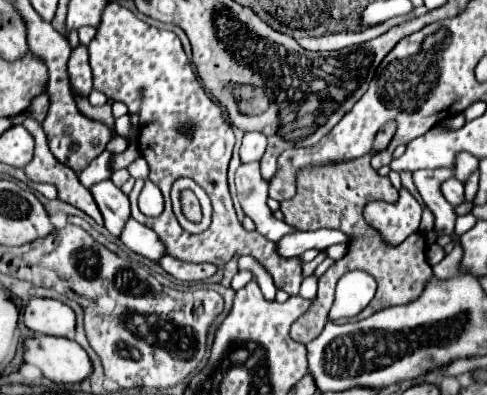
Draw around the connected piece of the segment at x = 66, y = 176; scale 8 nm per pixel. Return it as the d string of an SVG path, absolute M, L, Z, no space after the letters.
M26 118L22 124L36 140L34 158L24 166L26 176L30 180L34 180L34 182L50 182L50 184L54 184L58 188L58 198L60 200L80 208L90 218L94 218L98 224L102 224L100 210L98 210L90 190L78 180L78 172L74 172L72 168L60 164L54 158L54 154L48 148L46 134L44 134L42 126L36 120L32 120L32 118Z

